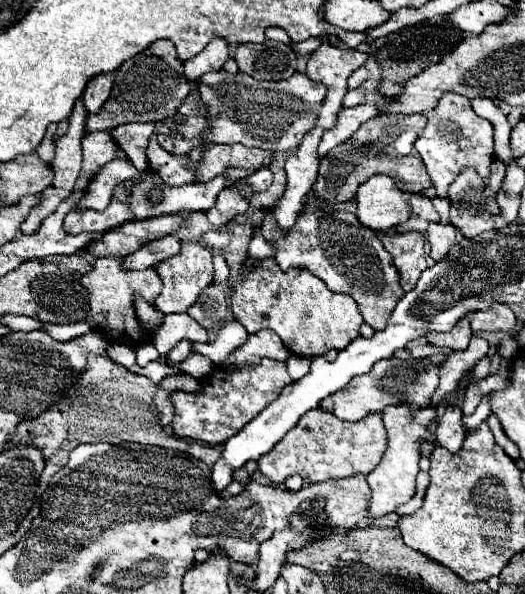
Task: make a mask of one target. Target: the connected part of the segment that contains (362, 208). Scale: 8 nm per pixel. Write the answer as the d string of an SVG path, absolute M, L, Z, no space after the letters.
M377 174L357 190L357 218L375 232L387 232L413 216L411 204L391 176Z

